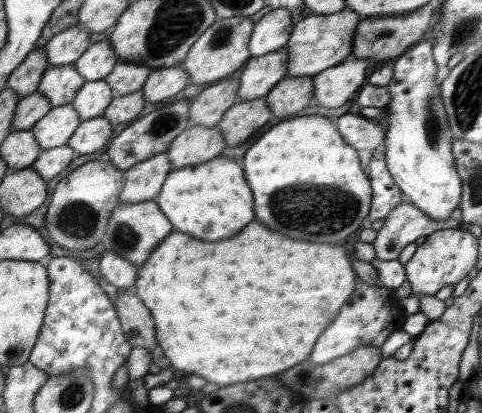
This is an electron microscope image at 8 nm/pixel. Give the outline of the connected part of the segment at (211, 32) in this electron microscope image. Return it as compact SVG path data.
M237 16L217 20L211 25L198 41L191 47L181 67L188 73L188 84L217 83L227 79L231 73L243 67L251 58L249 54L249 39L254 29L254 23L248 17Z

